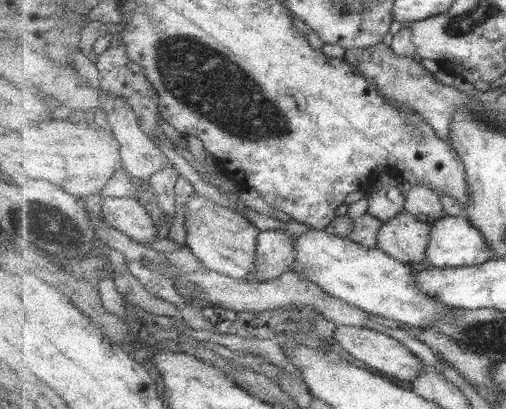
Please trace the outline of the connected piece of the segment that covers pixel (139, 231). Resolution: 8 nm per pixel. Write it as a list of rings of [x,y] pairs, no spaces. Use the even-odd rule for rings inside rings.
[[[101,196],[105,222],[126,233],[133,241],[151,243],[155,241],[157,226],[153,223],[154,213],[145,209],[138,199],[131,196],[118,198]]]

